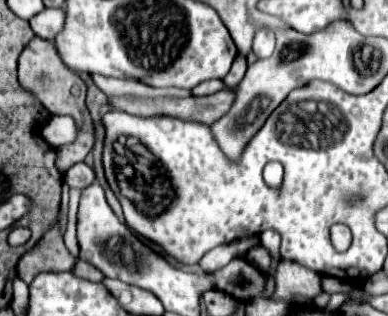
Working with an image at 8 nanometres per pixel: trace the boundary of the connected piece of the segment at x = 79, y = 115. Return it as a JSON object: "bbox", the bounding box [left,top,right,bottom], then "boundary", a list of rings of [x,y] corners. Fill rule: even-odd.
{"bbox":[18,37,94,173],"boundary":[[[40,37],[30,41],[30,45],[26,45],[26,49],[22,51],[20,61],[18,61],[18,81],[24,89],[30,89],[38,97],[38,101],[46,109],[50,109],[52,115],[70,115],[76,121],[78,139],[74,143],[70,143],[68,147],[58,147],[58,169],[62,169],[62,173],[66,173],[68,167],[84,161],[84,157],[94,147],[94,121],[84,105],[86,83],[80,79],[80,75],[76,75],[72,69],[68,69],[62,63],[54,43],[40,39]]]}

